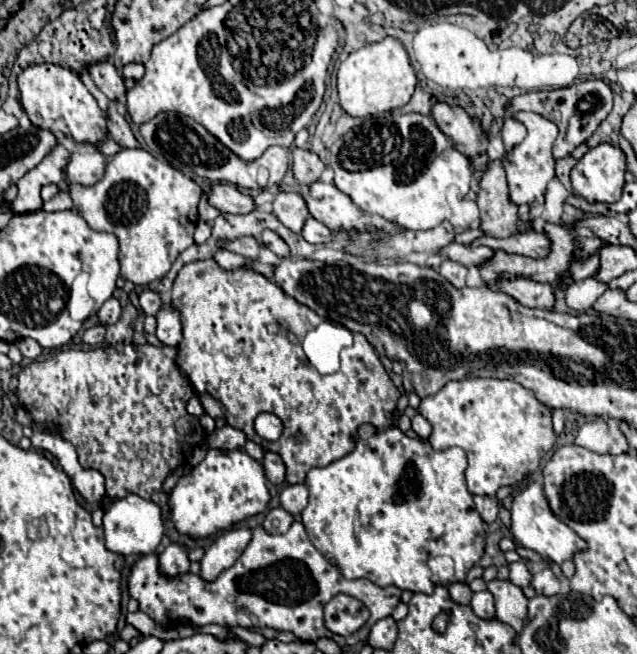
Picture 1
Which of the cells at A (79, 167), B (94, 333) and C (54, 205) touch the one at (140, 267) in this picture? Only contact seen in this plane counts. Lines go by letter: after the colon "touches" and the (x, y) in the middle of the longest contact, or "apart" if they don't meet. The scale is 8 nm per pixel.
A: touches (93, 183)
B: apart
C: touches (71, 199)

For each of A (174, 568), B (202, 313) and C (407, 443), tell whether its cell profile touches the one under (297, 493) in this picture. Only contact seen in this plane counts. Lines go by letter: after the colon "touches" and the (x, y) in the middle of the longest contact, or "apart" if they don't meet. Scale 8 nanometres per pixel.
A: apart
B: touches (294, 484)
C: touches (307, 497)

